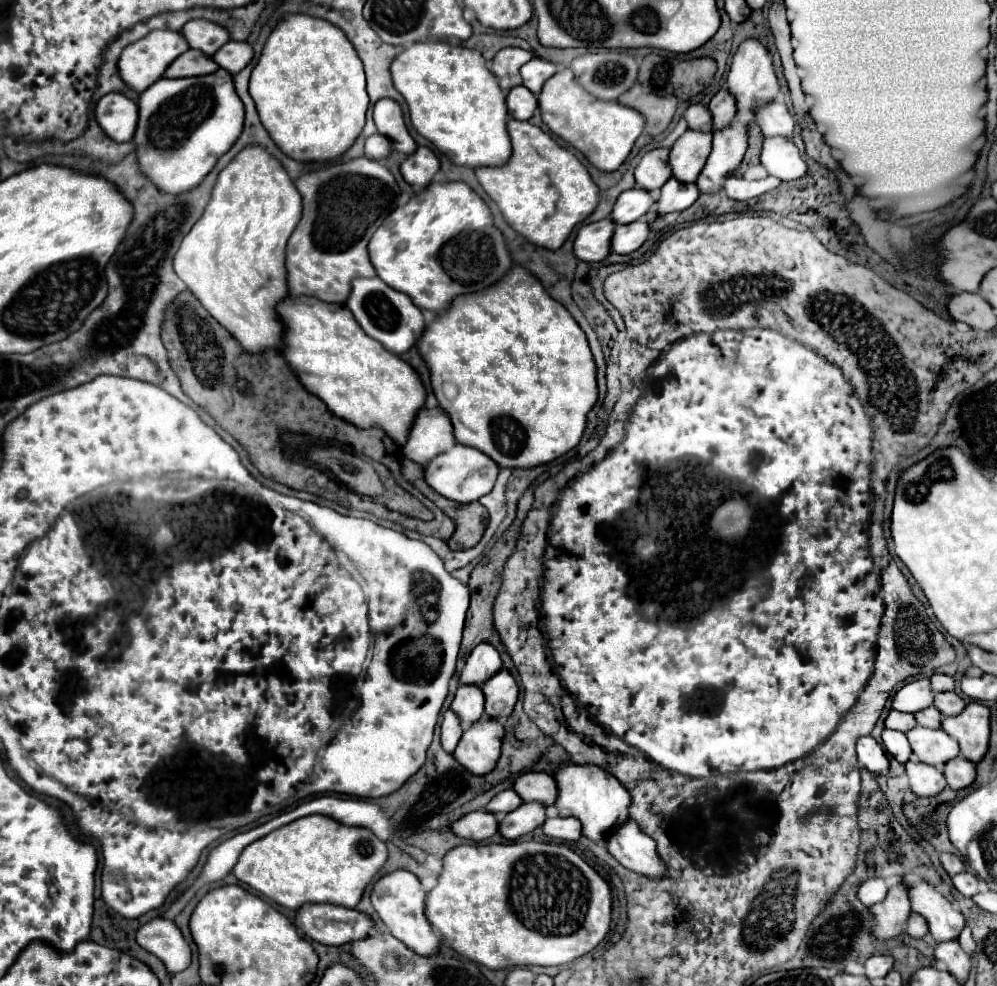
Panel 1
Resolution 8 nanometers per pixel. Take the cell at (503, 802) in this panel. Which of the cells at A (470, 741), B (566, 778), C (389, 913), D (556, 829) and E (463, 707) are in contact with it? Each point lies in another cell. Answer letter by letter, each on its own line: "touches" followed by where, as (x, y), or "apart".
A: apart
B: apart
C: apart
D: apart
E: apart

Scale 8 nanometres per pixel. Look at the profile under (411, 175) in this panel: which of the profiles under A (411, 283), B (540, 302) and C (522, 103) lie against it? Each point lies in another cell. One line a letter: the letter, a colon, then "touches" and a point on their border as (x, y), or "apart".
A: touches (426, 187)
B: apart
C: apart

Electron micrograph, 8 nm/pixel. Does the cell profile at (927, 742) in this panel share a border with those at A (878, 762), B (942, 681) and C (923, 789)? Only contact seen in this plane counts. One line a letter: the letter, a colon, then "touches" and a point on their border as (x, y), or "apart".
A: apart
B: apart
C: touches (932, 765)

